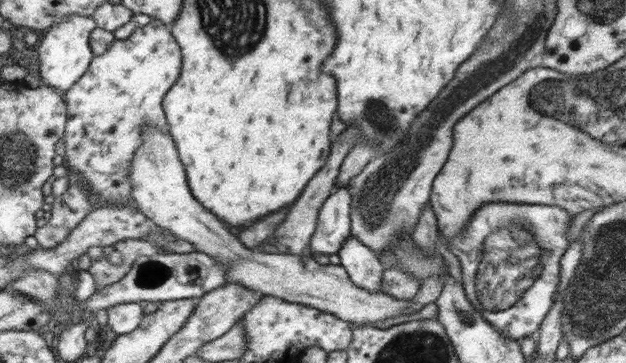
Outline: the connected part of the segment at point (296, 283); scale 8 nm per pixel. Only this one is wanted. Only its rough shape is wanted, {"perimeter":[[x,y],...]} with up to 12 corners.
{"perimeter":[[143,125],[129,170],[152,224],[222,262],[227,282],[349,323],[411,301],[341,264],[245,247],[192,196],[172,136]]}

